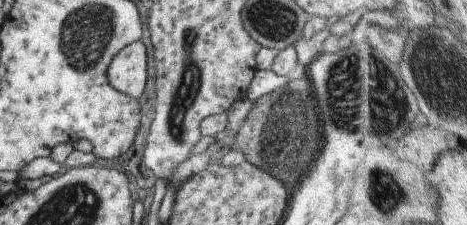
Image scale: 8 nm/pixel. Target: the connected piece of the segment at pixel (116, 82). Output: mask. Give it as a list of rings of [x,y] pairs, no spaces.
[[[140,40],[124,46],[106,68],[108,83],[119,92],[140,97],[146,79],[146,52]]]

